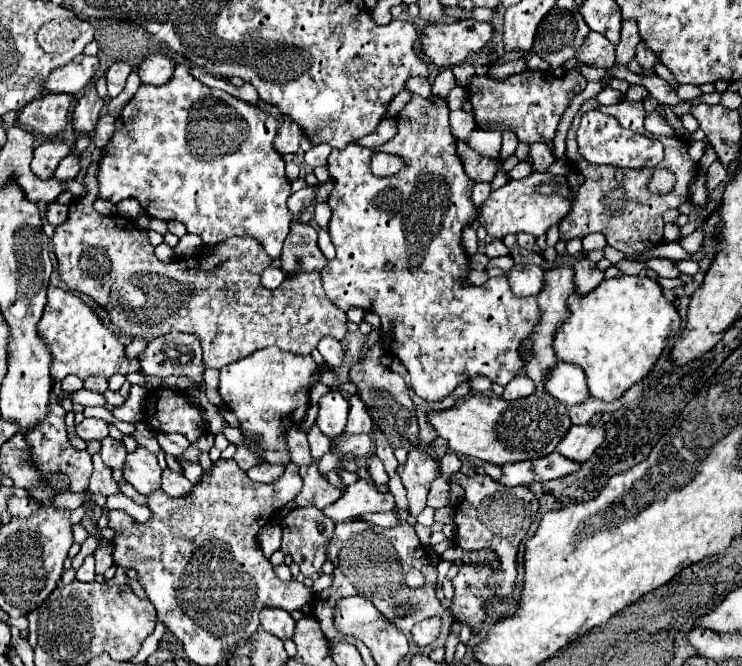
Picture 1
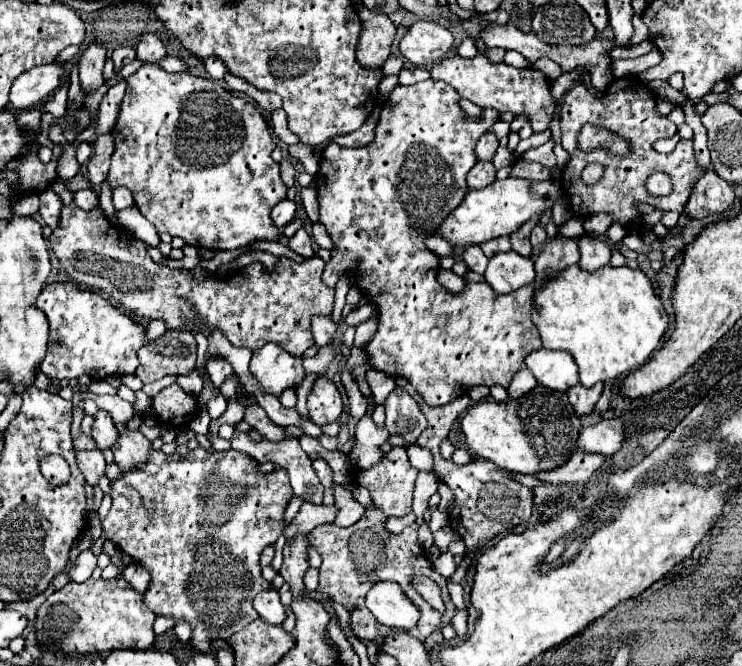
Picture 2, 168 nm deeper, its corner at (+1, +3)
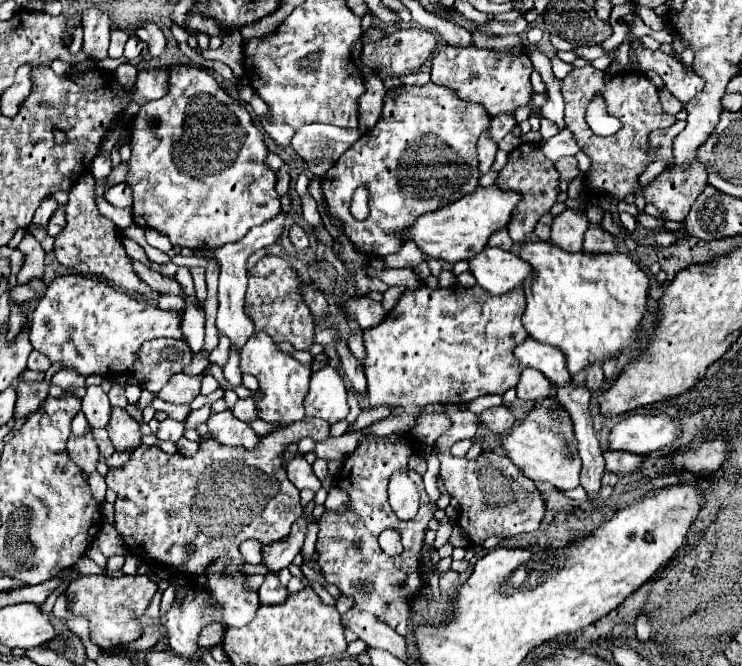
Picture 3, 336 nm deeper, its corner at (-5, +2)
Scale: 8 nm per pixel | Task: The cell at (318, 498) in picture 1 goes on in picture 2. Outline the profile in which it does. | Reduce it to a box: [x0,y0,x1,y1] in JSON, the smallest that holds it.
[230,432,324,504]

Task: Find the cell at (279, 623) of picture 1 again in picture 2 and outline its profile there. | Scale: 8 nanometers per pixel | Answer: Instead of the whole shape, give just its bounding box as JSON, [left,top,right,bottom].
[254,592,286,626]

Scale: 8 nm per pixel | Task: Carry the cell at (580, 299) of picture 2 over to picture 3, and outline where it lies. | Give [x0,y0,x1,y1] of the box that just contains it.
[514,241,648,385]

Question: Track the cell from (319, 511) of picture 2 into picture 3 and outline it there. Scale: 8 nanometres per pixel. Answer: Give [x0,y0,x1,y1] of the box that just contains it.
[262,517,310,573]

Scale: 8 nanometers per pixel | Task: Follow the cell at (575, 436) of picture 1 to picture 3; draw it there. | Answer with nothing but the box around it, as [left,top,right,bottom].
[608,415,680,455]

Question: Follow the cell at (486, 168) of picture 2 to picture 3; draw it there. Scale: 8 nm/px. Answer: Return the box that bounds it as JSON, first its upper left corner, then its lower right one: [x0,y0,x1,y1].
[478,131,498,173]

